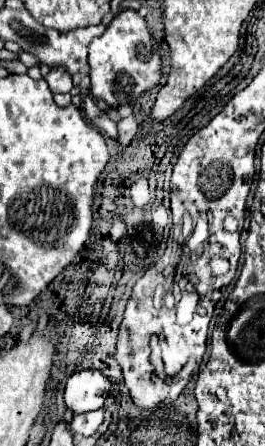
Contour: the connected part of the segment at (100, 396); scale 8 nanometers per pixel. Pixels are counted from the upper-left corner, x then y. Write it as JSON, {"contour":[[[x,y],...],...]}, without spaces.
{"contour":[[[79,371],[69,377],[65,403],[73,415],[101,409],[109,395],[111,381],[99,371]]]}

